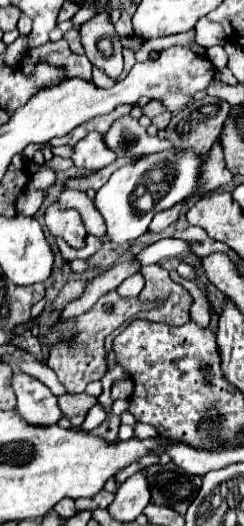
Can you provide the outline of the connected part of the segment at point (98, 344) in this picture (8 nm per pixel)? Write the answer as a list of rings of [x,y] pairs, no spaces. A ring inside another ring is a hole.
[[[116,290],[104,294],[88,312],[84,312],[82,316],[68,320],[68,322],[56,322],[52,332],[46,338],[46,344],[50,346],[50,356],[48,356],[48,366],[56,372],[60,384],[76,394],[76,392],[84,392],[86,384],[92,380],[100,380],[104,370],[106,370],[106,362],[104,362],[104,338],[114,332],[120,324],[124,324],[126,320],[134,318],[140,310],[146,310],[146,306],[142,302],[138,302],[138,298],[122,298],[118,296]]]

